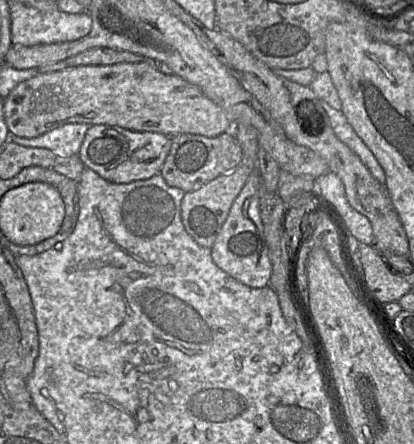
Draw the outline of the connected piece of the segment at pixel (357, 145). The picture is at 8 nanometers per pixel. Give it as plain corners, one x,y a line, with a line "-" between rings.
320,99
322,107
328,115
330,125
340,141
346,144
369,169
373,177
385,184
385,172
374,154
354,131
341,110
332,108
326,101

